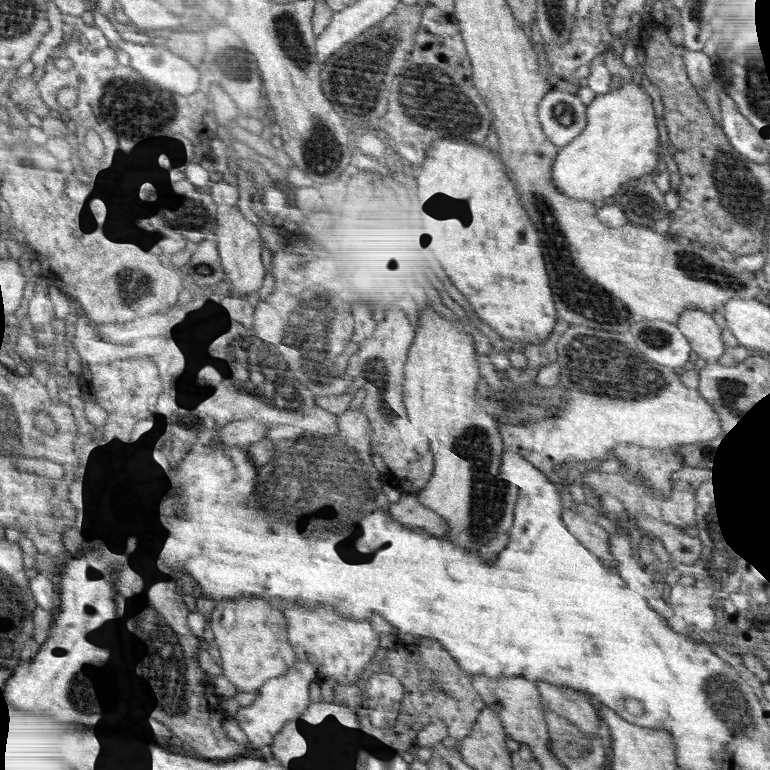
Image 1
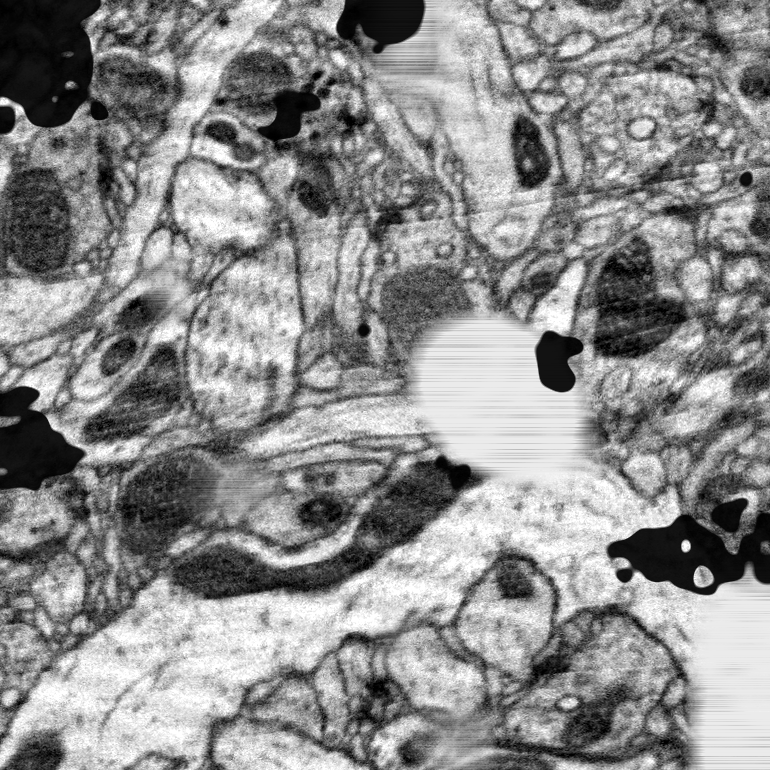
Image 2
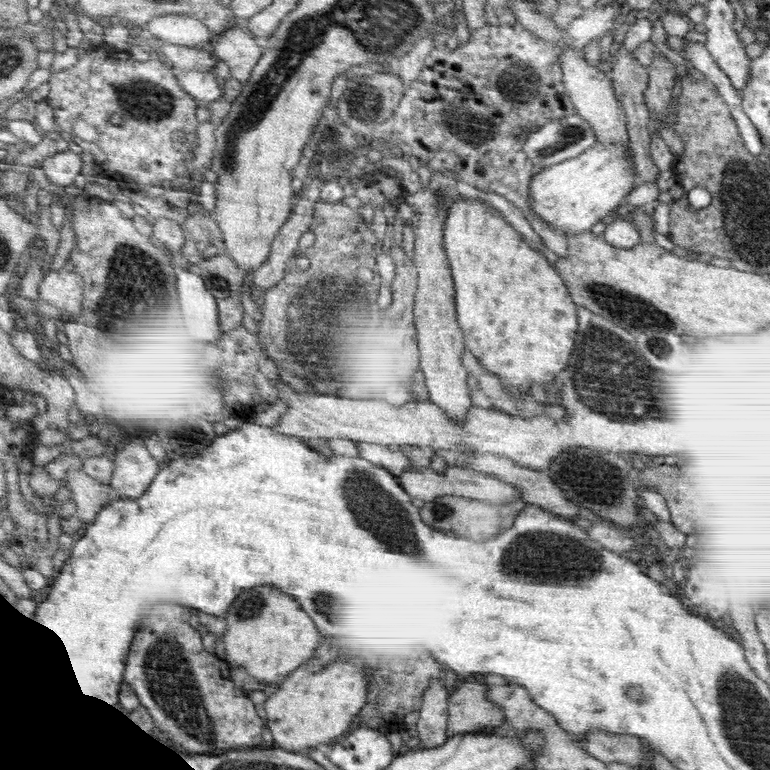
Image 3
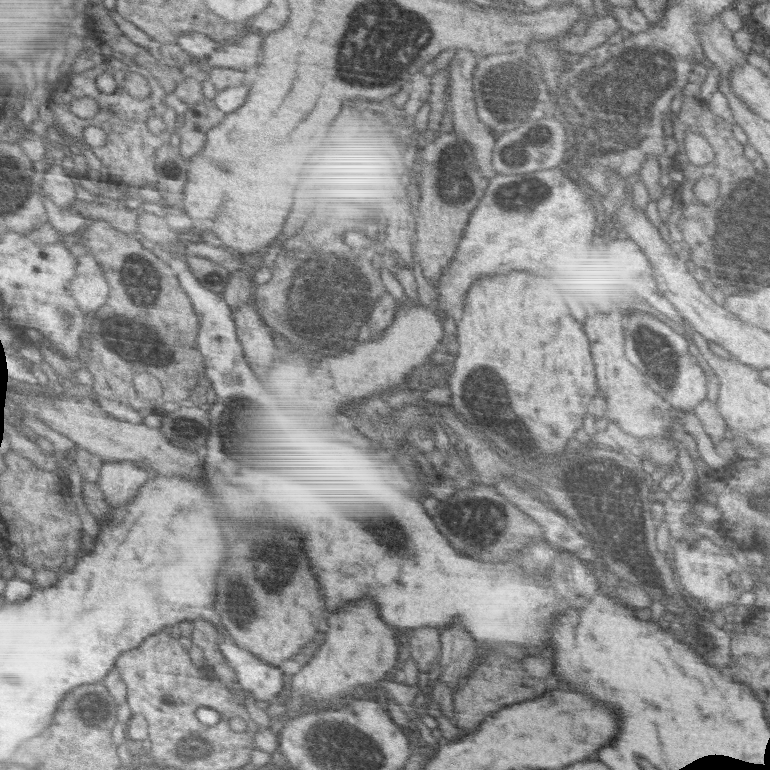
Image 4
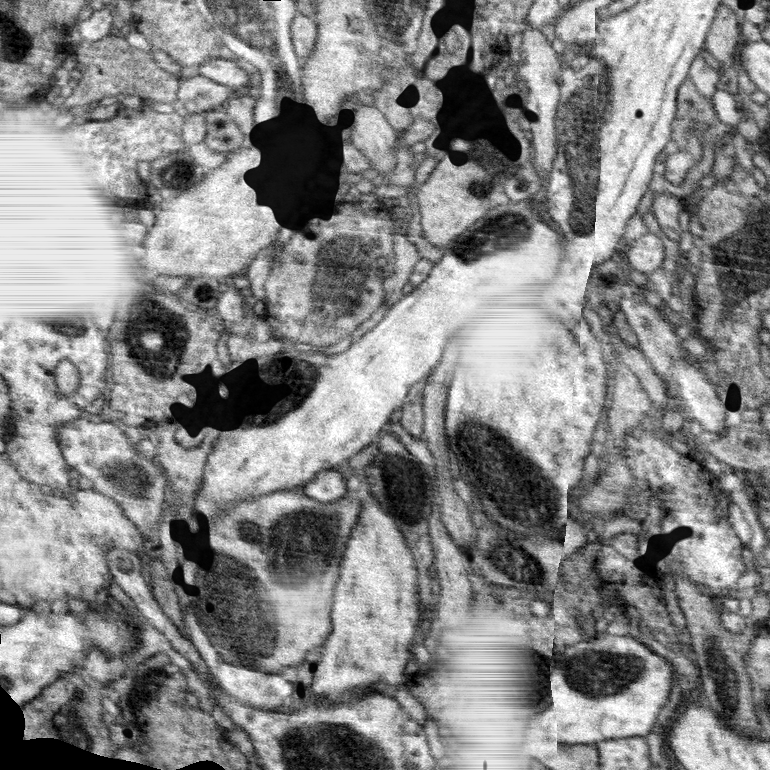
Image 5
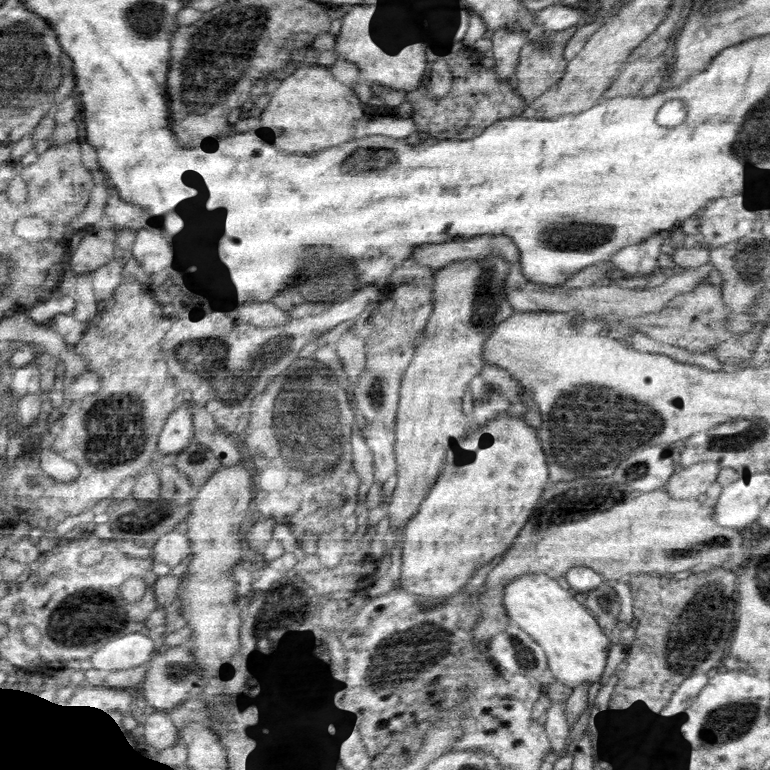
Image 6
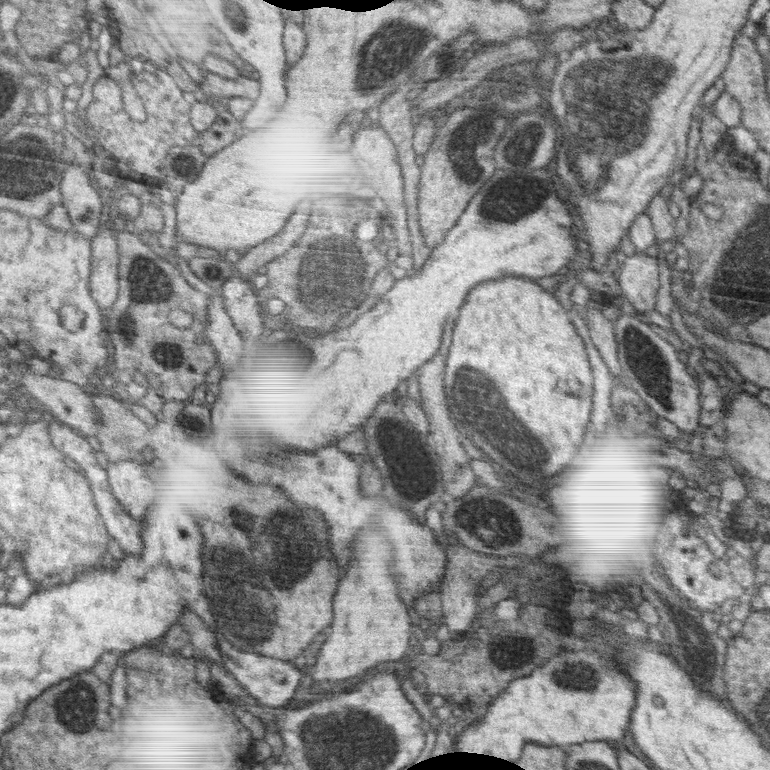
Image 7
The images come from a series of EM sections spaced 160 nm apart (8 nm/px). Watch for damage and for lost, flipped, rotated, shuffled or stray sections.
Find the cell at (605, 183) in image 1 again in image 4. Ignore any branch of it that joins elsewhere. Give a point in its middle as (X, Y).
(541, 223)

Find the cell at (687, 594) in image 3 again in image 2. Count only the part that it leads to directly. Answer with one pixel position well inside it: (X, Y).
(60, 593)

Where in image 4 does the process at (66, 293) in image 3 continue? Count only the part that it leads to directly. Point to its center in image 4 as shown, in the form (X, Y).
(90, 289)

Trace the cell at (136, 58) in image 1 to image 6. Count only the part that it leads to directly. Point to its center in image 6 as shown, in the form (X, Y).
(136, 649)

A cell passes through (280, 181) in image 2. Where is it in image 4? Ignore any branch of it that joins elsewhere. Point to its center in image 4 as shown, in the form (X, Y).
(462, 107)

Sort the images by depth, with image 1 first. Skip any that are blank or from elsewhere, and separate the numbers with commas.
1, 6, 3, 2, 4, 7, 5

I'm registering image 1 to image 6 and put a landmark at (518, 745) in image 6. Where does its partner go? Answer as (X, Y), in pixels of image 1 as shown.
(567, 28)

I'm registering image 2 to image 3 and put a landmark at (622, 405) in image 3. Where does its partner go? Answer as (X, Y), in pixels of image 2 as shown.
(141, 417)

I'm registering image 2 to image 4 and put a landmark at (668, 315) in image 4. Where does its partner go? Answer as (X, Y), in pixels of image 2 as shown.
(117, 315)

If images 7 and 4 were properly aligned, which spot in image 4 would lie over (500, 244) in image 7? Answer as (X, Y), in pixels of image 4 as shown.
(504, 254)

